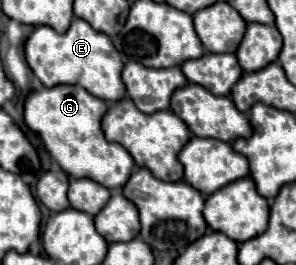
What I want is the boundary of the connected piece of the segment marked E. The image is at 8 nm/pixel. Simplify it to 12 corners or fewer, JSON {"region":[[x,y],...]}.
{"region":[[73,19],[25,41],[45,87],[81,85],[113,103],[125,97],[111,39]]}

